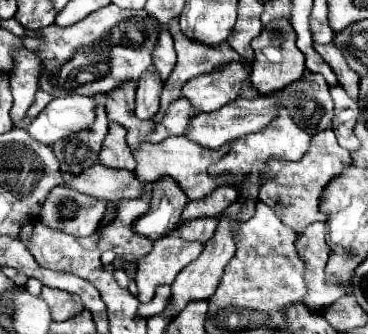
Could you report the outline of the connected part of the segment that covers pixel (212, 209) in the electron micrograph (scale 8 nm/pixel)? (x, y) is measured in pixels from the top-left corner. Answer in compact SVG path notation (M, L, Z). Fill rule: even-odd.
M221 185L215 191L211 191L209 195L205 195L203 199L197 201L189 201L183 215L181 215L181 223L197 219L197 217L217 217L221 215L233 201L237 201L239 191L233 185Z

